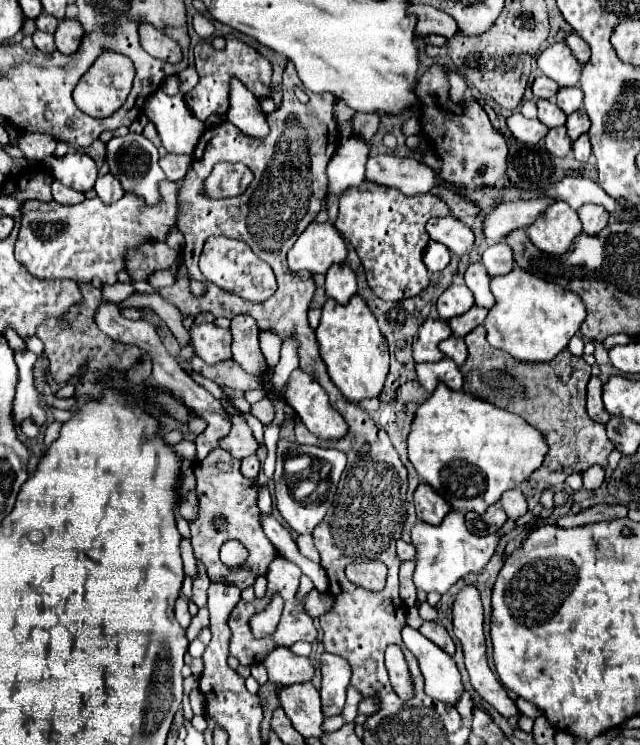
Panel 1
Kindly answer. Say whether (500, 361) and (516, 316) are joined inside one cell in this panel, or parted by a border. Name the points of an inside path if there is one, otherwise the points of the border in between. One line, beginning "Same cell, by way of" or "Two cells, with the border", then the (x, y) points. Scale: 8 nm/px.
Two cells, with the border (483, 325), (487, 332), (488, 342), (494, 348), (504, 350), (504, 352), (508, 352), (508, 354), (521, 361), (533, 363), (549, 362), (566, 349)

